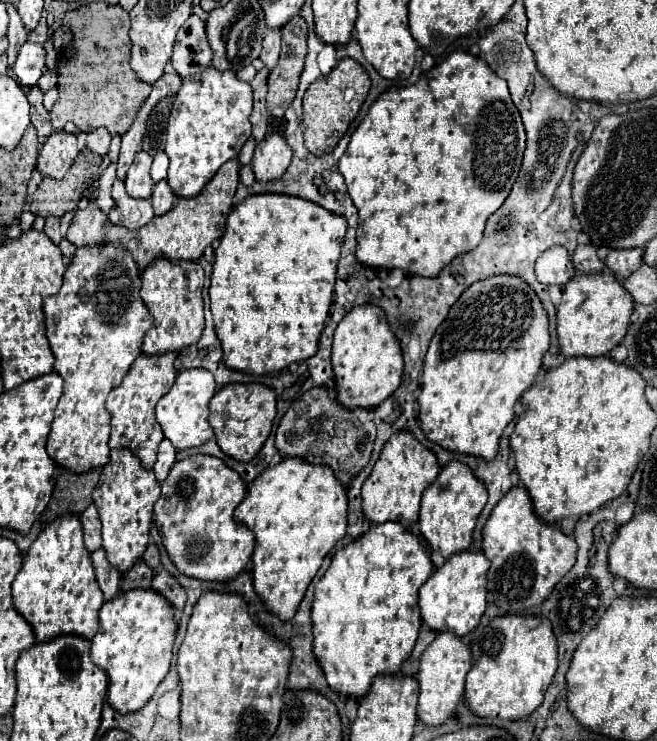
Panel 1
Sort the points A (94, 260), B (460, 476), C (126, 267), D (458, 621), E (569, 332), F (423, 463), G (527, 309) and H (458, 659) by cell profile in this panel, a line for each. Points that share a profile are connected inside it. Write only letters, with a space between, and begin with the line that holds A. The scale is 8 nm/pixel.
A C
B
D
E
F
G
H

